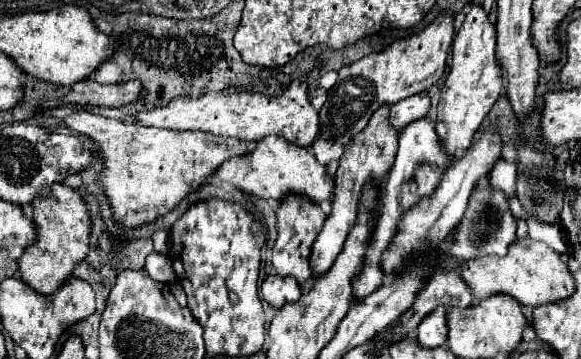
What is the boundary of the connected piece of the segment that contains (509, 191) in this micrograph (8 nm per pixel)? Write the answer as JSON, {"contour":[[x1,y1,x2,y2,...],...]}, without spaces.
{"contour":[[499,159,491,171,491,185,505,191,505,197,515,195,515,181,517,181,517,167,515,163,507,163]]}

